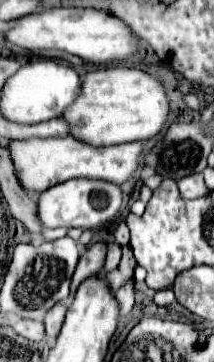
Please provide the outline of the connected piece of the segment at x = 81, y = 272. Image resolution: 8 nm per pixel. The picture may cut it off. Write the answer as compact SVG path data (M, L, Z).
M94 244L90 250L86 250L82 256L80 256L80 262L76 266L76 272L72 276L72 286L70 286L70 296L68 296L68 304L72 302L78 286L90 278L90 276L96 276L102 266L104 266L104 258L106 258L106 244Z

